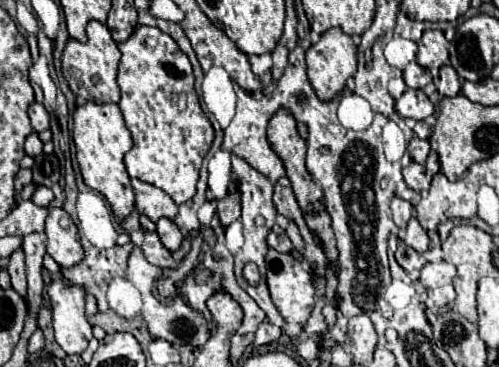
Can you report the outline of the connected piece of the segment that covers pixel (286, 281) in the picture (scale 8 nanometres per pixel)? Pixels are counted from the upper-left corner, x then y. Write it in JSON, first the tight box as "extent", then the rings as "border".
{"extent":[266,250,316,324],"border":[[[270,250],[266,256],[268,264],[268,288],[274,306],[280,310],[286,322],[306,324],[316,304],[314,286],[310,272],[290,254]]]}

